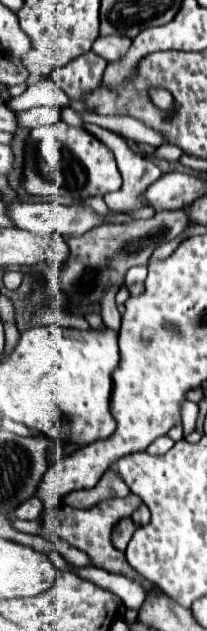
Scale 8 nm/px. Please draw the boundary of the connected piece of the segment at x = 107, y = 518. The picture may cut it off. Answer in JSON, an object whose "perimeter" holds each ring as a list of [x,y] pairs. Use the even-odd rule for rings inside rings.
{"perimeter":[[[129,494],[125,498],[109,498],[109,500],[103,500],[103,502],[95,504],[93,508],[87,508],[87,510],[77,510],[77,508],[67,506],[67,504],[61,504],[59,508],[55,508],[43,516],[43,526],[47,530],[51,530],[53,534],[57,534],[59,538],[67,540],[71,546],[85,552],[89,556],[89,560],[93,562],[93,566],[105,568],[105,570],[115,572],[115,574],[127,574],[131,578],[137,578],[143,584],[143,588],[149,590],[151,582],[141,578],[133,568],[129,568],[125,554],[115,550],[111,544],[111,528],[115,526],[115,522],[119,522],[125,516],[131,516],[141,504],[143,504],[143,500],[137,494]]]}

